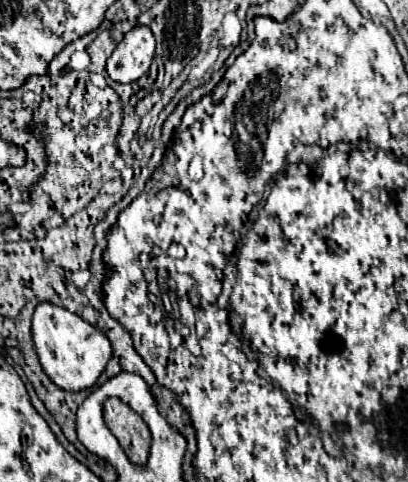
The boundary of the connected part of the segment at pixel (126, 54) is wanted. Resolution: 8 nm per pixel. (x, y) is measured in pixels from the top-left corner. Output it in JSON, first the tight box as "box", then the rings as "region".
{"box":[107,27,155,83],"region":[[[135,27],[117,45],[107,61],[107,73],[113,81],[131,83],[147,69],[155,53],[155,37],[149,27]]]}

